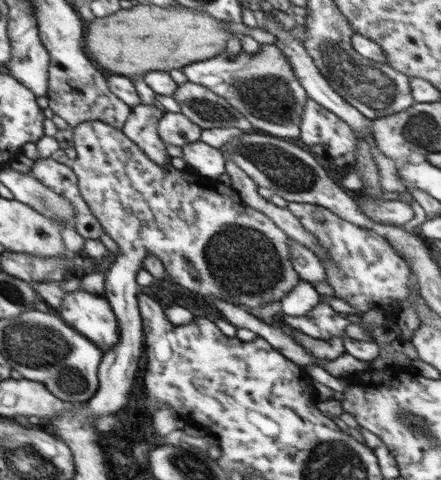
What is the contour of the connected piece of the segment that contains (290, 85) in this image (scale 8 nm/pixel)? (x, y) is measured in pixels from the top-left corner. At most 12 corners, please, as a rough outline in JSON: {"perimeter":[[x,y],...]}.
{"perimeter":[[278,46],[194,62],[188,81],[254,131],[300,138],[309,97]]}

